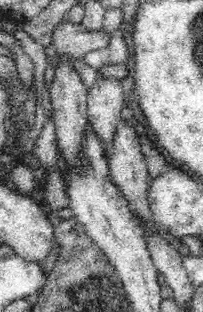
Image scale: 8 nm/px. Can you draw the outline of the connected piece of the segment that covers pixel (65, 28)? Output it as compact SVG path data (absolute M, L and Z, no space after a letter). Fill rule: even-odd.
M59 22L52 32L55 52L68 54L74 58L85 56L91 50L102 50L108 46L110 34L102 27L99 31L88 31L82 23Z

